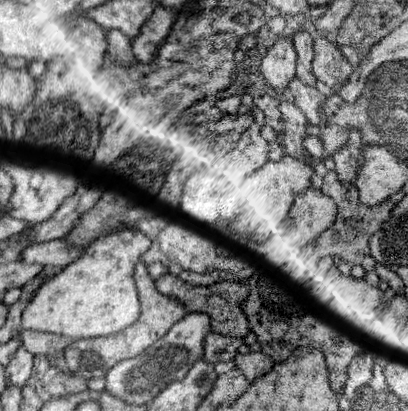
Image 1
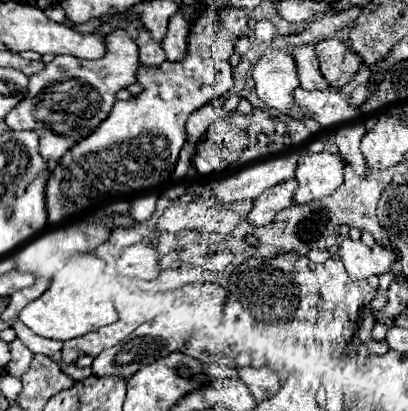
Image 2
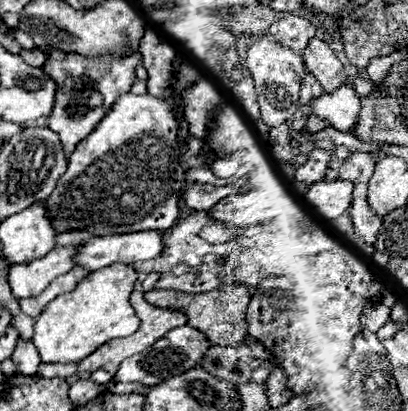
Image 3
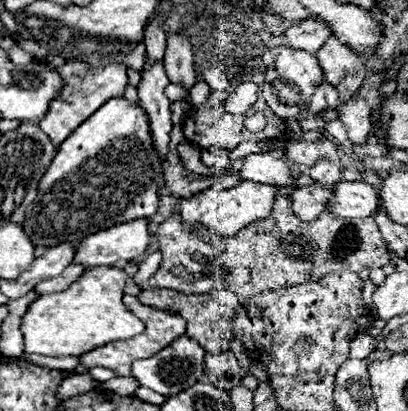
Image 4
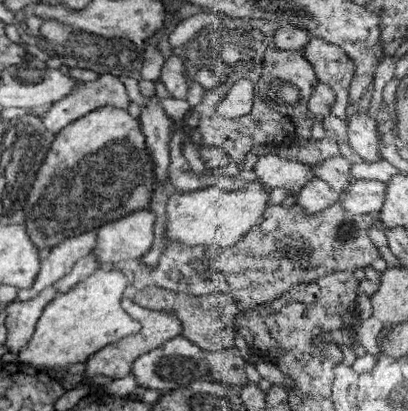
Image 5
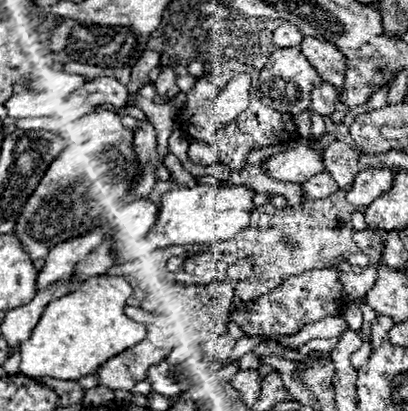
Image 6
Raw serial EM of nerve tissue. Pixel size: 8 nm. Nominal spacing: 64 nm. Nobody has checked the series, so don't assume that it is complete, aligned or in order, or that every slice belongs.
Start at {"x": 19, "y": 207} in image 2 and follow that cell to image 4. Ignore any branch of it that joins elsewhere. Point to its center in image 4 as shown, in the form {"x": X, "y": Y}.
{"x": 6, "y": 253}

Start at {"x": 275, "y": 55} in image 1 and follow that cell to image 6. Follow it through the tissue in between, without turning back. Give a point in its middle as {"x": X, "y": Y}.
{"x": 286, "y": 84}

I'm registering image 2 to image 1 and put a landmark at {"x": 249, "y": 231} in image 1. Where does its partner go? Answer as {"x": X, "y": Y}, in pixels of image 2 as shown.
{"x": 241, "y": 186}

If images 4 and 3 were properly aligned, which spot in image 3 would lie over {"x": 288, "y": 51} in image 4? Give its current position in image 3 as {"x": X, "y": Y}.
{"x": 273, "y": 49}

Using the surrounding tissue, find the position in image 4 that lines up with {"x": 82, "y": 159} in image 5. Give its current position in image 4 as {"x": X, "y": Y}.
{"x": 84, "y": 167}

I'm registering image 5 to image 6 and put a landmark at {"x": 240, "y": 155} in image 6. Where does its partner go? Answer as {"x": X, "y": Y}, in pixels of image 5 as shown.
{"x": 246, "y": 156}

